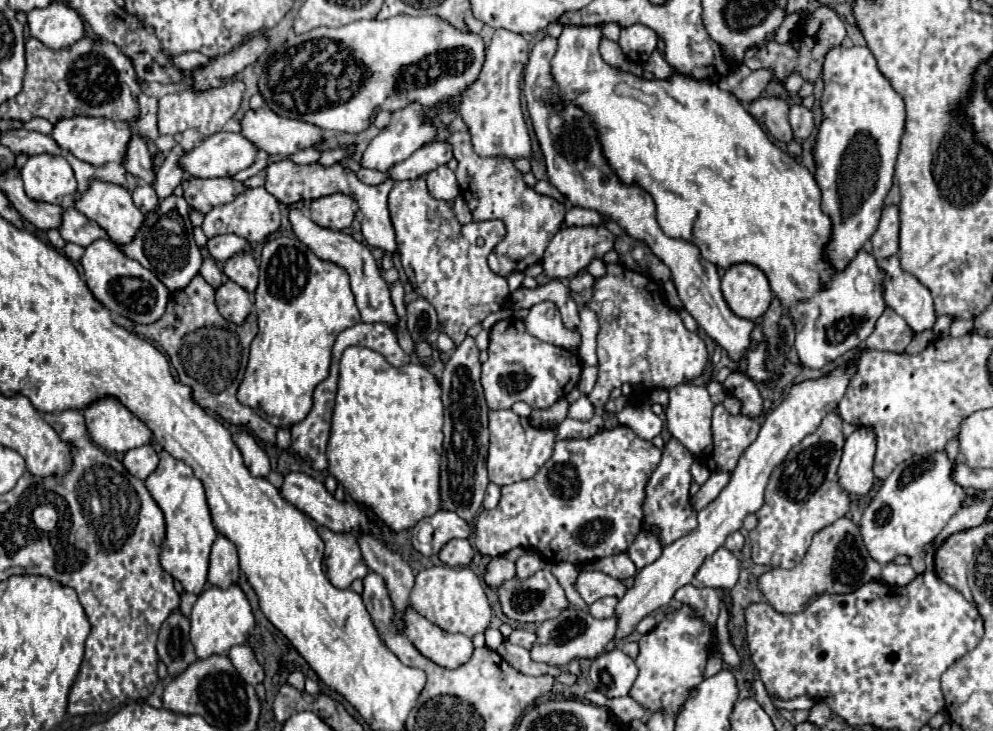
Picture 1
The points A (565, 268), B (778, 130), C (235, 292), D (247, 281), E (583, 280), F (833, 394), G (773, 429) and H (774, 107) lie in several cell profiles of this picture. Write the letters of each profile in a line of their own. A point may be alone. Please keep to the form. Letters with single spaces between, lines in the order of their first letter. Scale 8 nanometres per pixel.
A
B H
C
D
E
F G

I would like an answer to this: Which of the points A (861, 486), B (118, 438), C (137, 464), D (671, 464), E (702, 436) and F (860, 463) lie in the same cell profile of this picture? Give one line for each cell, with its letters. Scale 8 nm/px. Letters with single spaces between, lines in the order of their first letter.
A F
B
C
D
E

